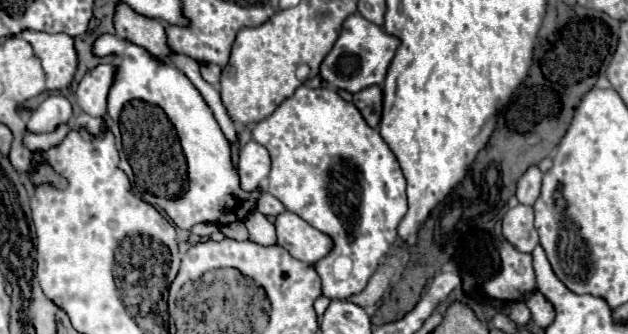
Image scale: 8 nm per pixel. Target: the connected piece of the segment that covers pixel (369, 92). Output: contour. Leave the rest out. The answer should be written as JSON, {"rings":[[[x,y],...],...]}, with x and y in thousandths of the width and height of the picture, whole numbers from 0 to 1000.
{"rings":[[[605,254],[583,260],[570,278],[564,278],[561,302],[570,320],[570,332],[576,338],[576,350],[583,356],[583,368],[589,380],[602,380],[602,362],[608,344],[608,260]]]}

